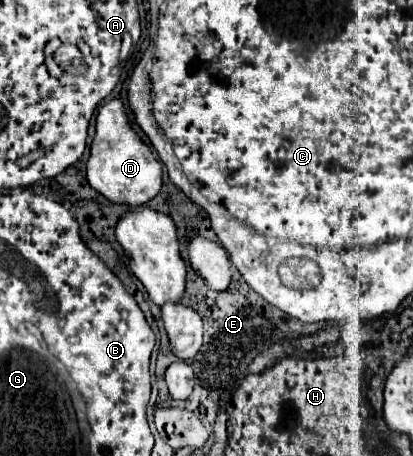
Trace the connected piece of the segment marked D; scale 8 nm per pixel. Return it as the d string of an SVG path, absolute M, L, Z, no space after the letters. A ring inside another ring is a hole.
M120 97L106 101L98 109L96 137L90 145L90 159L86 165L86 179L90 187L116 203L144 205L150 201L162 185L162 161L158 155L138 137L126 115L126 105Z

